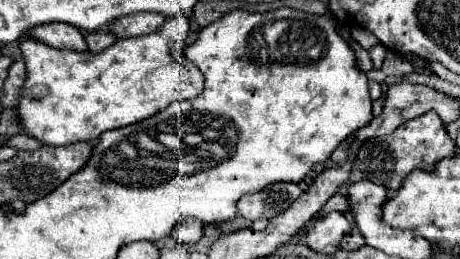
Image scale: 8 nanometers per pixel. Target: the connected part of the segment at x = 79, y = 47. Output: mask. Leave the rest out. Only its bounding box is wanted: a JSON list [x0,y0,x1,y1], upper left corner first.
[30,23,86,51]

